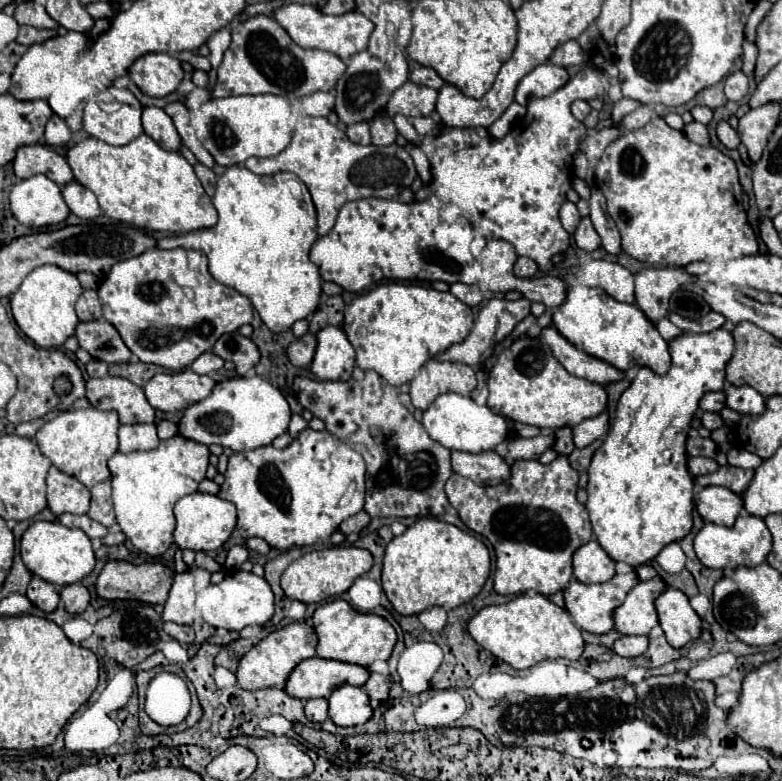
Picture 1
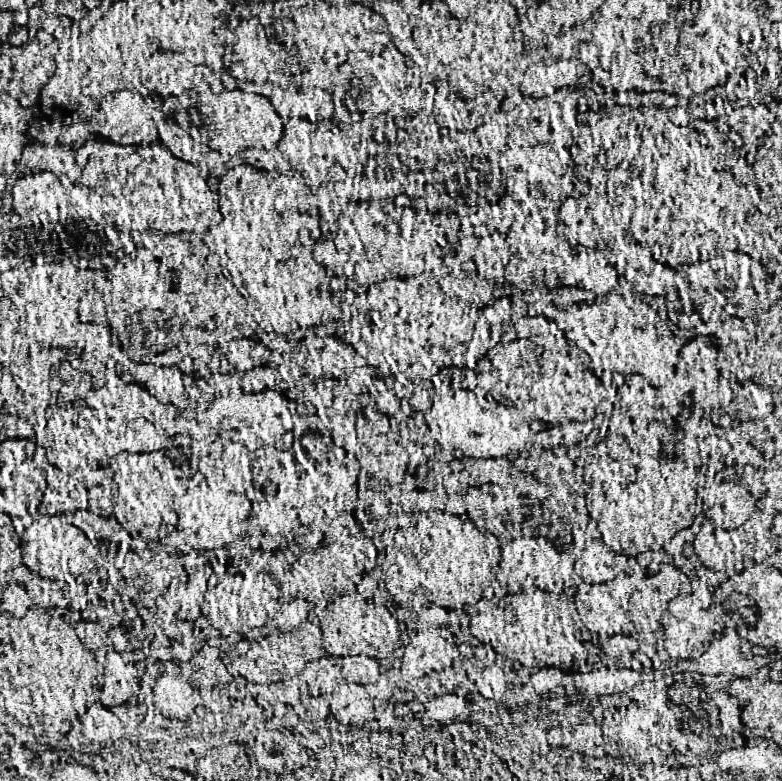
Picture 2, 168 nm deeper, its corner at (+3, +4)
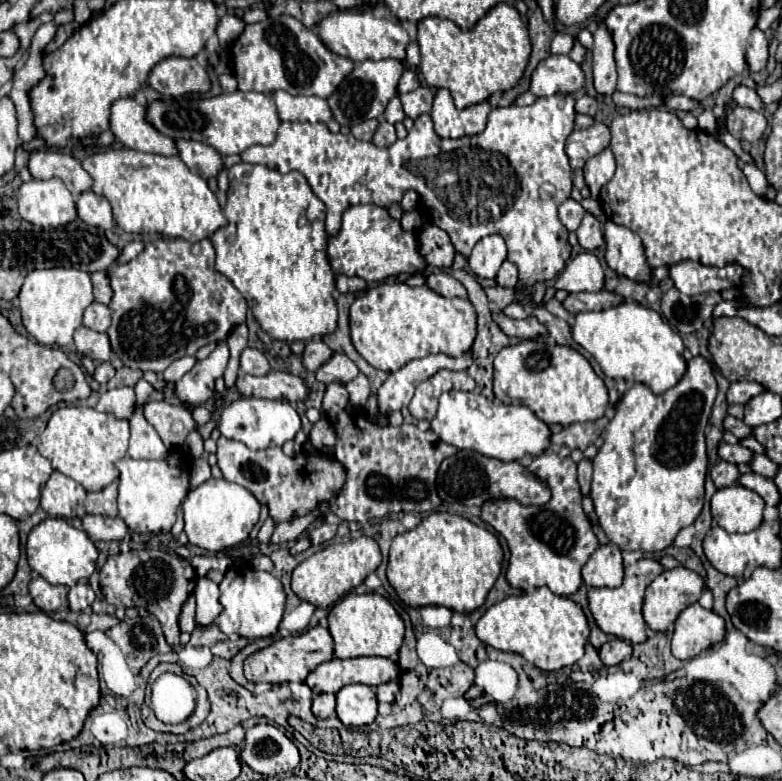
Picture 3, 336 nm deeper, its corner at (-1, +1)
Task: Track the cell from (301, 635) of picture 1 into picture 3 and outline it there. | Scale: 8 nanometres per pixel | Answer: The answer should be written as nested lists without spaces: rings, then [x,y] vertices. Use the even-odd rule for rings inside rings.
[[[316,625],[298,637],[286,637],[274,641],[270,647],[252,653],[244,661],[244,675],[252,683],[290,683],[304,681],[312,669],[334,657],[334,641],[328,629]]]

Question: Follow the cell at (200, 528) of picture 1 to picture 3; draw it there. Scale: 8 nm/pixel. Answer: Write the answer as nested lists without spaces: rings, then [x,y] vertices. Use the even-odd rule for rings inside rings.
[[[208,479],[194,491],[186,495],[184,501],[184,521],[186,521],[186,535],[188,541],[206,551],[222,551],[234,547],[248,539],[250,531],[258,523],[260,517],[260,503],[258,499],[238,483],[226,479]]]

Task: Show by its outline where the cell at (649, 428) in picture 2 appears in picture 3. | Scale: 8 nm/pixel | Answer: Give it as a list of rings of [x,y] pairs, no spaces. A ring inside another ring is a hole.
[[[704,357],[688,361],[686,375],[666,393],[654,395],[646,385],[634,383],[620,399],[620,407],[614,419],[604,431],[604,445],[594,457],[592,477],[592,501],[600,527],[608,535],[610,543],[622,551],[644,551],[654,553],[672,545],[680,529],[694,523],[704,503],[704,479],[706,479],[706,421],[716,399],[716,379],[710,363]]]

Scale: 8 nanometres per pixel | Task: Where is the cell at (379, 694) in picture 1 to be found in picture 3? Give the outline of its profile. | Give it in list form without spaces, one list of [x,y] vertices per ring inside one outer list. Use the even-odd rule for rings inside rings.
[[[390,681],[390,683],[384,683],[384,685],[378,685],[376,687],[376,695],[378,695],[378,701],[388,701],[392,703],[394,697],[398,693],[398,683],[396,681]]]

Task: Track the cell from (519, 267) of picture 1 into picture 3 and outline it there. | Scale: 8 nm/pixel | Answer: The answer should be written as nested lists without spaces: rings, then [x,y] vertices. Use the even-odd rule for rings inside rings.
[[[504,261],[500,271],[496,273],[494,281],[500,285],[500,287],[516,287],[518,285],[518,269],[514,263],[510,261]]]

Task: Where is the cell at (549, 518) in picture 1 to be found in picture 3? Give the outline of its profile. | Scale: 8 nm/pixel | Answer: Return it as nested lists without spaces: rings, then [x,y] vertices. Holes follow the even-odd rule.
[[[546,451],[540,457],[536,457],[530,467],[532,467],[532,473],[550,487],[552,499],[542,507],[534,507],[534,505],[526,507],[526,505],[520,505],[520,503],[510,501],[510,499],[488,501],[482,507],[482,519],[488,525],[492,525],[508,541],[512,555],[510,555],[506,579],[512,587],[532,589],[532,587],[546,585],[552,593],[568,597],[568,595],[574,595],[578,591],[578,587],[582,585],[580,569],[590,559],[590,555],[598,549],[598,539],[592,531],[592,525],[590,525],[586,513],[582,511],[582,495],[580,495],[580,487],[578,487],[578,481],[576,481],[576,463],[570,457],[564,457],[564,459],[558,457],[556,451]]]

